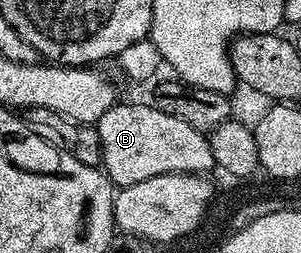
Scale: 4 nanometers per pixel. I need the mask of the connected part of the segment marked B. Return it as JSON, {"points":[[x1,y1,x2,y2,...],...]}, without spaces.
{"points":[[115,103,95,123,98,143,101,146,101,162,103,172,114,186,124,187,143,183,143,179,151,179,164,173,187,173,190,171,209,171,214,168,213,156,208,138,202,130,183,123,183,119,175,119,175,115,167,115,159,111,151,103,145,105,121,105]]}

